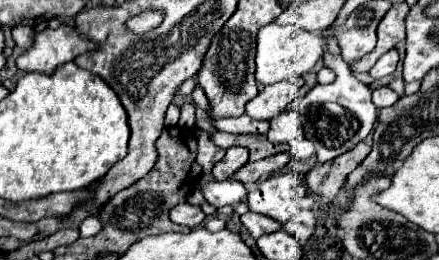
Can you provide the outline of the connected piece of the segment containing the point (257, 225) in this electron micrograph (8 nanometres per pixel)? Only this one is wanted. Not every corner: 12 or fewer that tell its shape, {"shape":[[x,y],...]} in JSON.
{"shape":[[246,212],[240,222],[246,230],[260,238],[262,234],[278,232],[280,222],[264,214]]}

